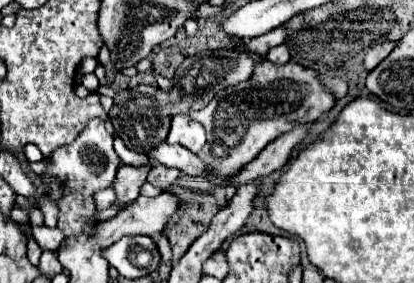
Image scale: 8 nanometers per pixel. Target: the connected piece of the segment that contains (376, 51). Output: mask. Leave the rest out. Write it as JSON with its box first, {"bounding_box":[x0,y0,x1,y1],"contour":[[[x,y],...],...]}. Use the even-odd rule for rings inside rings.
{"bounding_box":[364,41,394,71],"contour":[[[394,41],[392,43],[382,43],[382,45],[376,45],[376,47],[372,47],[368,53],[366,53],[366,57],[364,57],[364,69],[366,71],[372,71],[380,61],[384,61],[388,55],[390,55],[390,51],[394,49]]]}

